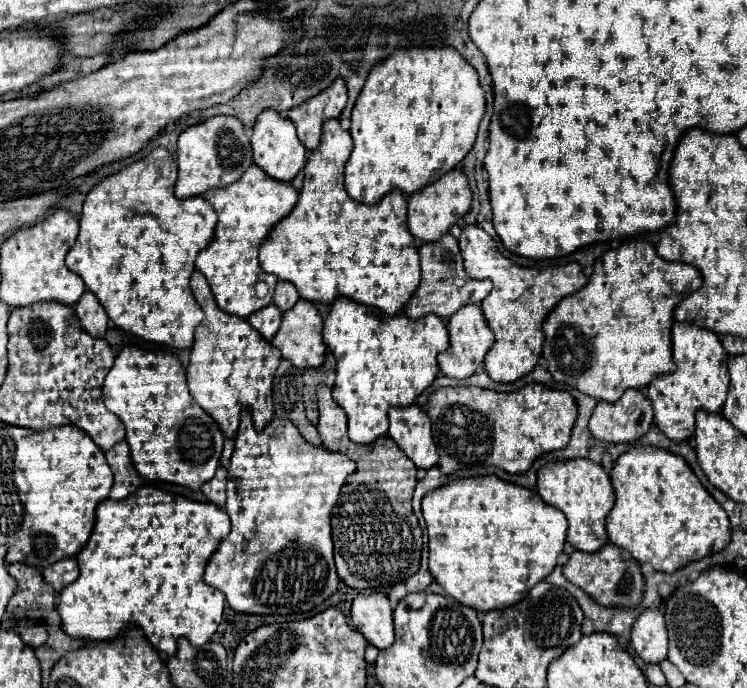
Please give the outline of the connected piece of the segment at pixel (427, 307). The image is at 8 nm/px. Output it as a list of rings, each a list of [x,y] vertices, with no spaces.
[[[450,233],[442,235],[438,241],[422,243],[418,247],[418,253],[420,253],[420,265],[422,265],[422,279],[420,279],[418,289],[414,291],[414,295],[404,307],[404,313],[410,319],[418,319],[420,315],[428,315],[428,313],[436,313],[442,319],[448,319],[452,313],[456,313],[464,305],[470,305],[470,303],[478,305],[492,289],[490,281],[474,281],[466,275],[458,241]]]

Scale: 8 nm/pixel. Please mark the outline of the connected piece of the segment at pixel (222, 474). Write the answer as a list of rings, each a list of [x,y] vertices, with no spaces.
[[[220,465],[216,475],[202,487],[202,493],[206,495],[206,499],[218,507],[224,507],[224,503],[226,503],[226,481],[228,481],[226,467]]]

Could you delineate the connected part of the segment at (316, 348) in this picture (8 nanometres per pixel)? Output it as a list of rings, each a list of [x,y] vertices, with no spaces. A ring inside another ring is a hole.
[[[306,301],[298,303],[282,315],[282,325],[272,339],[272,345],[280,349],[282,357],[296,367],[320,367],[324,363],[326,345],[322,341],[322,315]]]

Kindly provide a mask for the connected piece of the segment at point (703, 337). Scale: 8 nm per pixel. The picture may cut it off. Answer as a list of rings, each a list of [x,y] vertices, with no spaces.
[[[692,323],[672,325],[674,347],[674,373],[658,375],[646,387],[646,397],[654,409],[654,423],[672,441],[684,441],[694,435],[694,413],[698,409],[720,411],[728,393],[728,355],[720,347],[720,337],[704,327]]]

